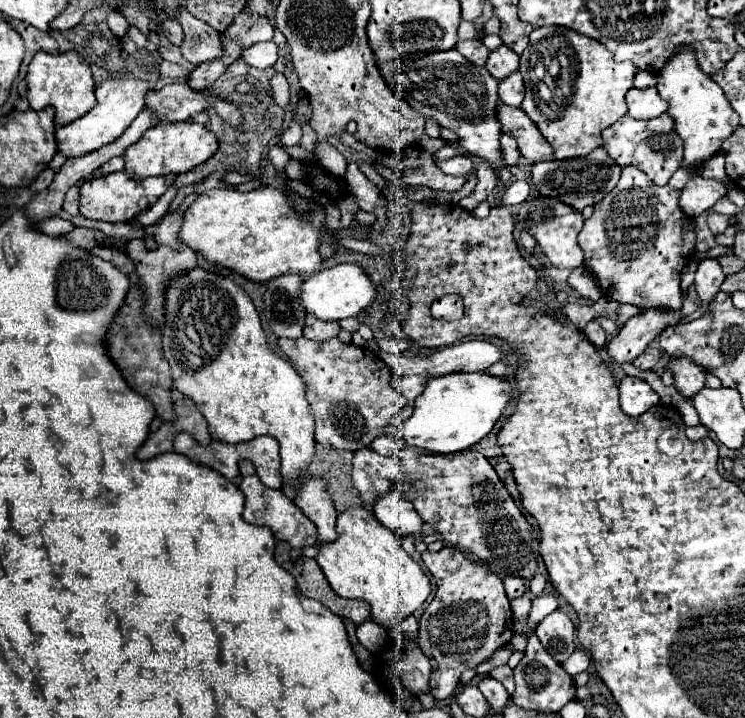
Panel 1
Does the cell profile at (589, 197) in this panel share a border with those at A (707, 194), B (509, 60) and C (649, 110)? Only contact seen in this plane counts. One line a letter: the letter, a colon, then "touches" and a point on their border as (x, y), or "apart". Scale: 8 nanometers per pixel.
A: apart
B: apart
C: apart

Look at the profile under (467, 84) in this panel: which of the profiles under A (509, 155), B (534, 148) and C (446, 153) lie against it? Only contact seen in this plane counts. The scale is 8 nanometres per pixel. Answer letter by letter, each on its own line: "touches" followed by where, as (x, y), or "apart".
A: touches (501, 152)
B: touches (497, 117)
C: touches (461, 147)

